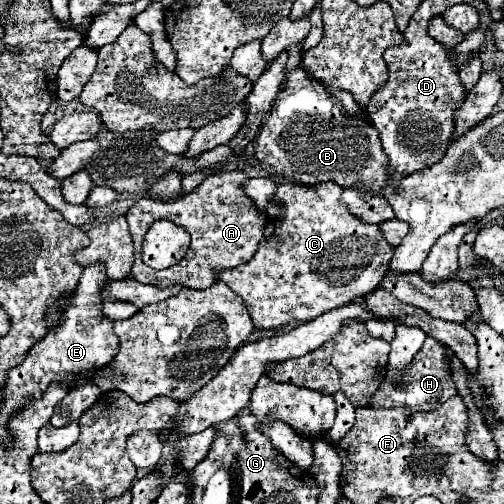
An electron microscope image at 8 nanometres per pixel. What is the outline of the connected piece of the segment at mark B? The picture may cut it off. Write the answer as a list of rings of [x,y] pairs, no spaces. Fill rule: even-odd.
[[[302,68],[292,70],[284,90],[278,92],[270,116],[256,138],[254,156],[264,170],[308,186],[330,180],[348,188],[360,182],[366,184],[360,190],[380,194],[390,180],[388,158],[384,156],[376,128],[370,122],[356,124],[356,120],[342,116],[340,104],[332,100],[320,82],[310,80]]]

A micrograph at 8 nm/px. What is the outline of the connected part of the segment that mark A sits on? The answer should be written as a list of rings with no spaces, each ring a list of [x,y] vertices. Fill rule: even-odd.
[[[224,170],[210,174],[194,192],[174,200],[174,202],[158,202],[158,200],[148,200],[142,198],[136,204],[130,206],[126,220],[130,226],[130,236],[134,242],[134,264],[130,274],[148,284],[156,284],[160,288],[172,286],[172,284],[184,284],[186,288],[210,288],[216,282],[216,274],[226,270],[226,268],[236,268],[244,262],[248,262],[256,248],[258,242],[264,238],[264,226],[266,226],[266,216],[262,210],[256,208],[250,196],[244,192],[244,184],[248,182],[248,176],[244,170]],[[158,218],[166,218],[182,228],[188,230],[192,236],[192,242],[186,250],[186,256],[180,260],[180,264],[168,268],[166,272],[152,270],[146,272],[146,264],[140,258],[140,248],[142,248],[142,238],[144,232],[150,228],[150,224]]]

